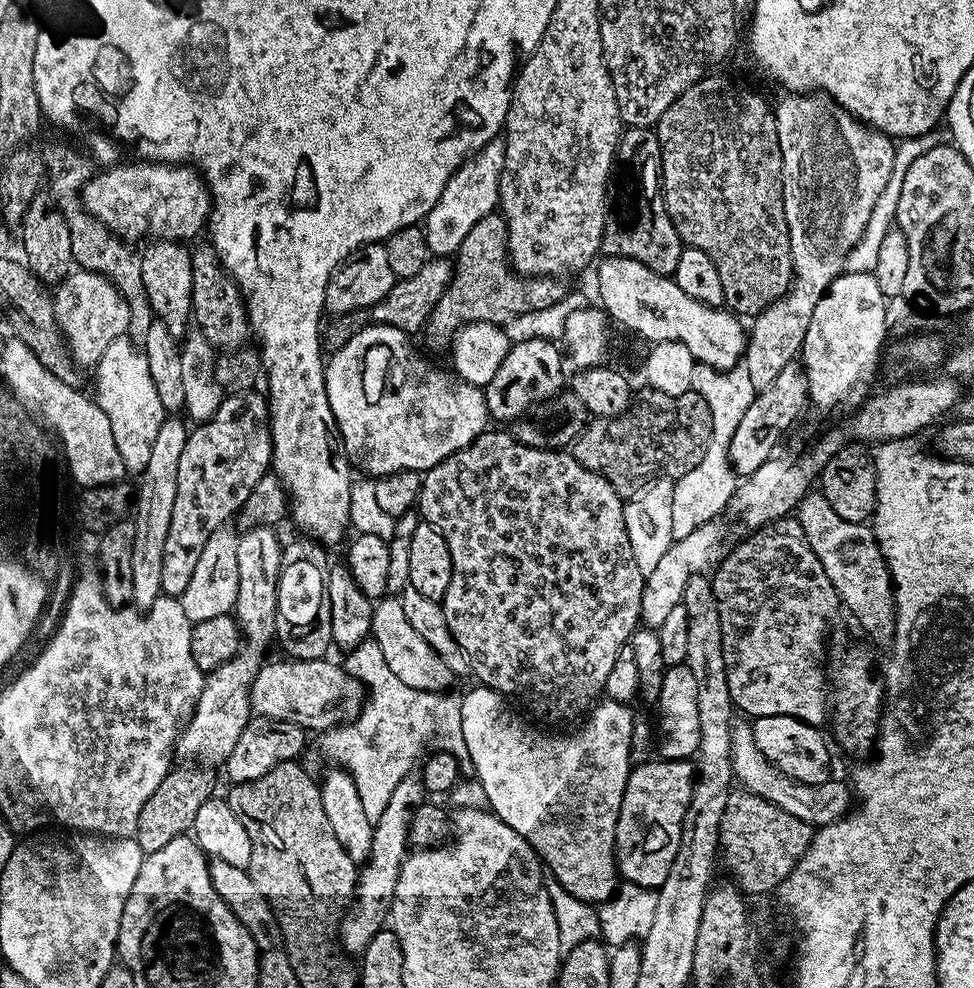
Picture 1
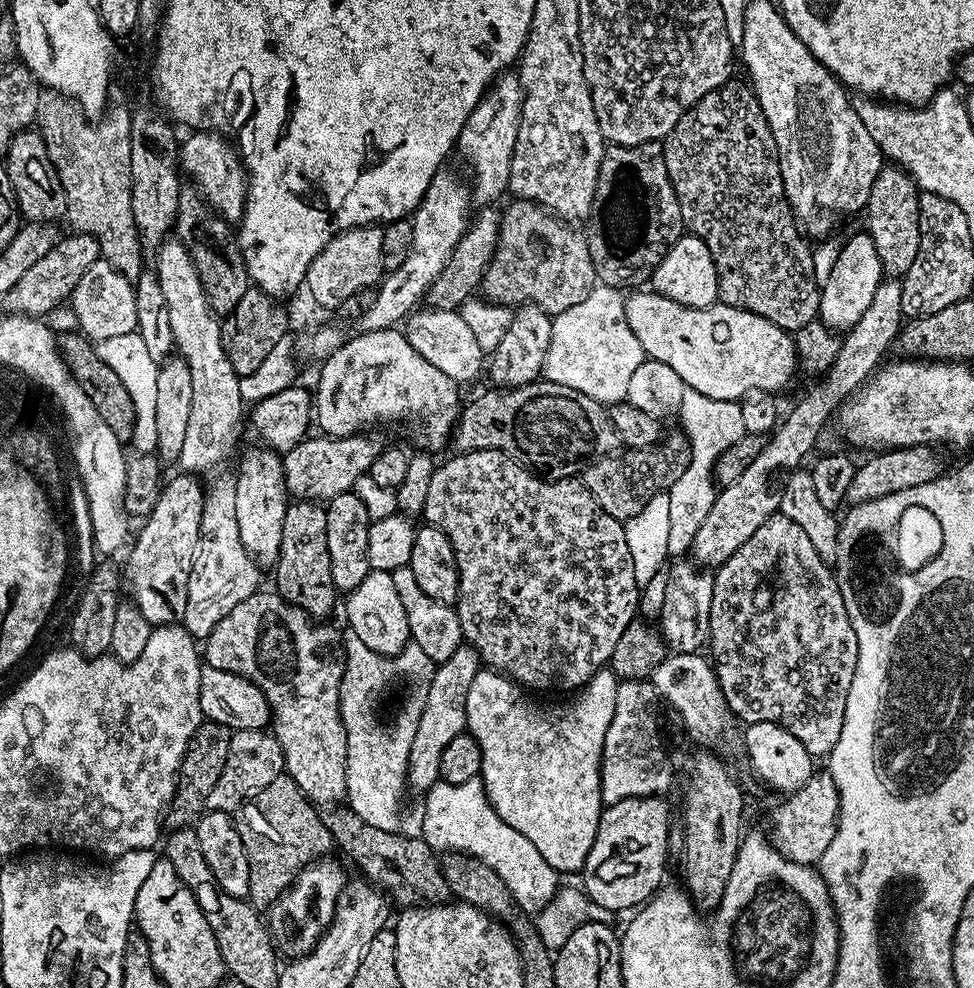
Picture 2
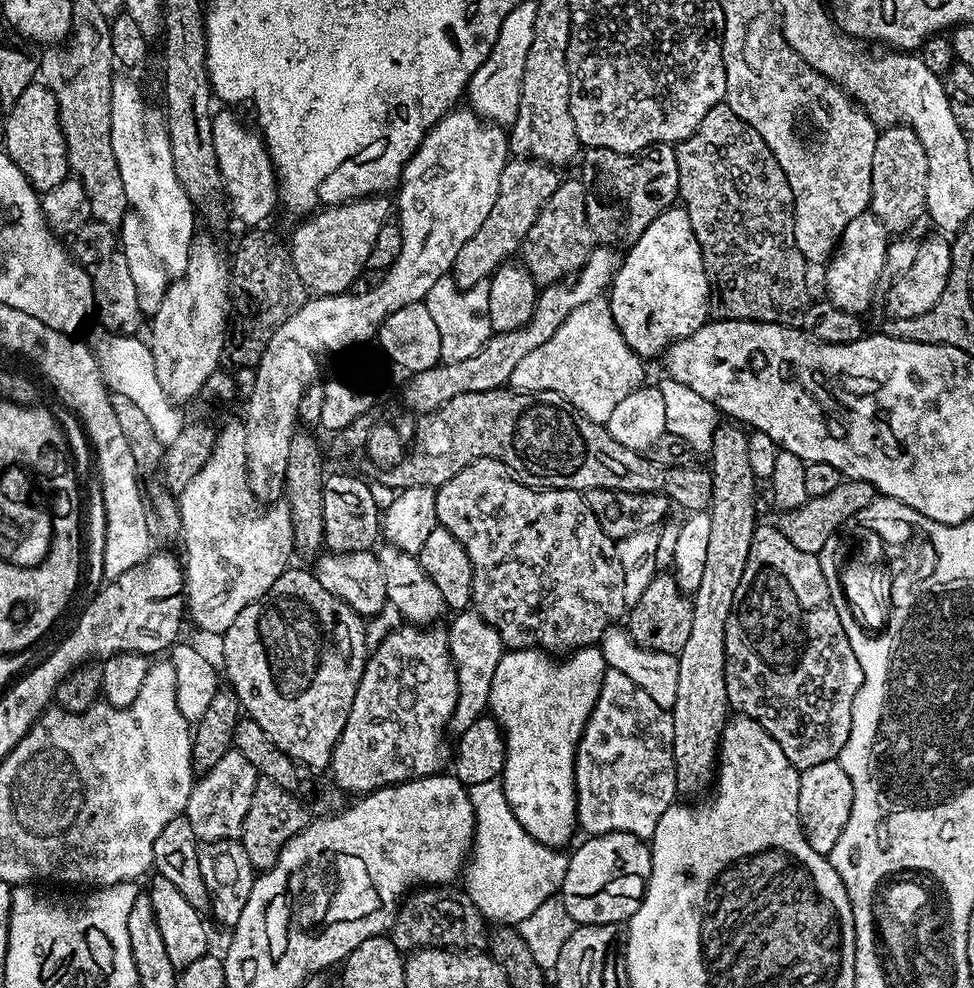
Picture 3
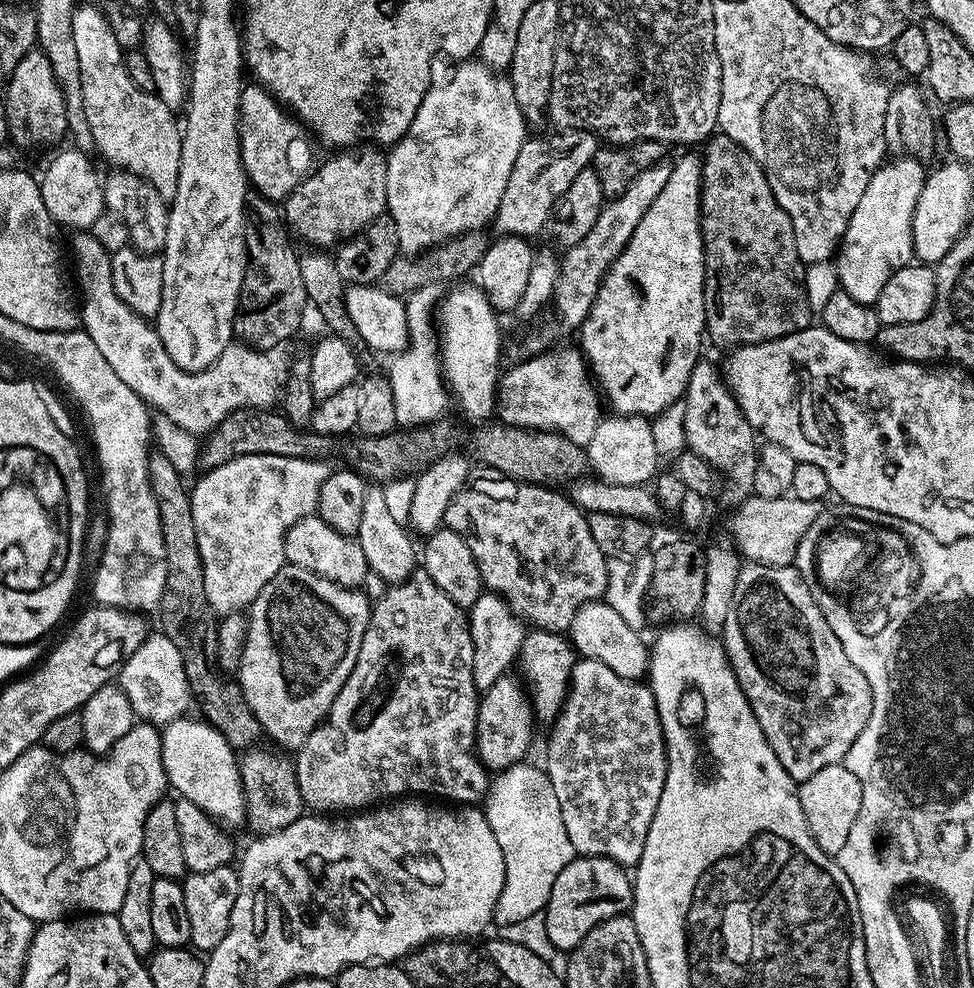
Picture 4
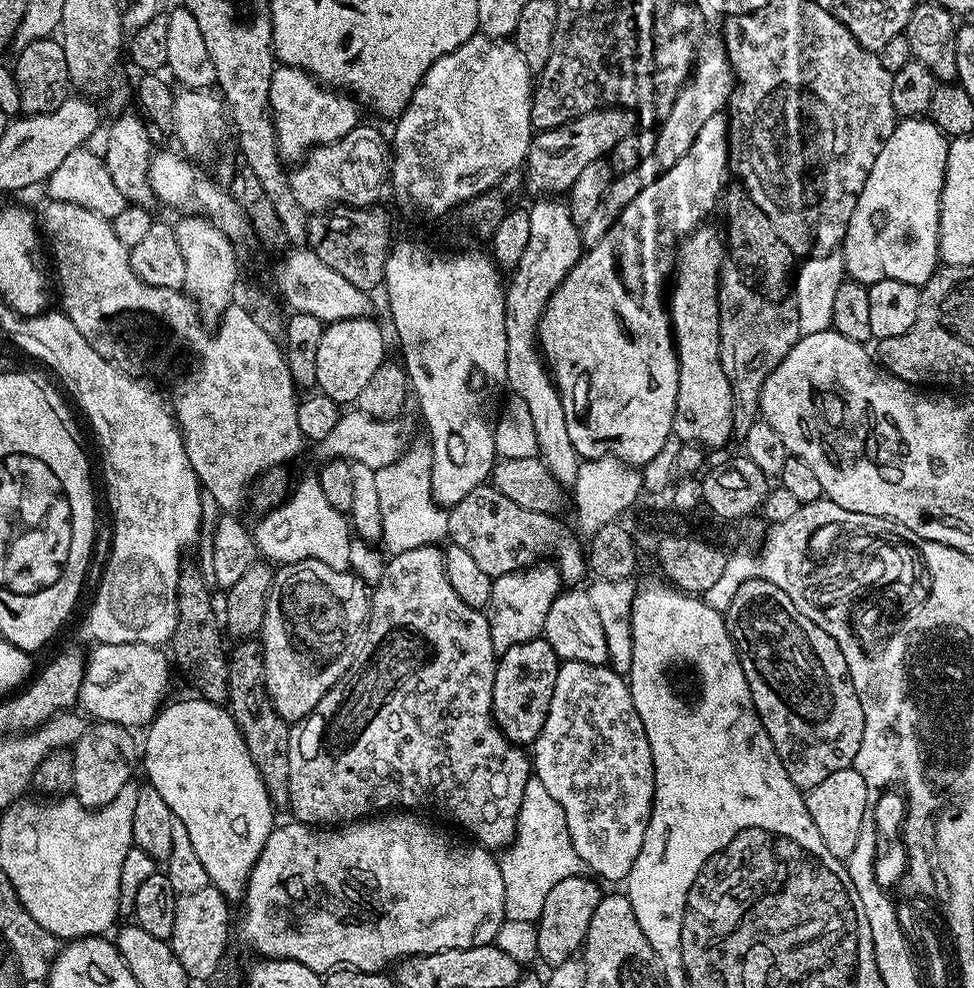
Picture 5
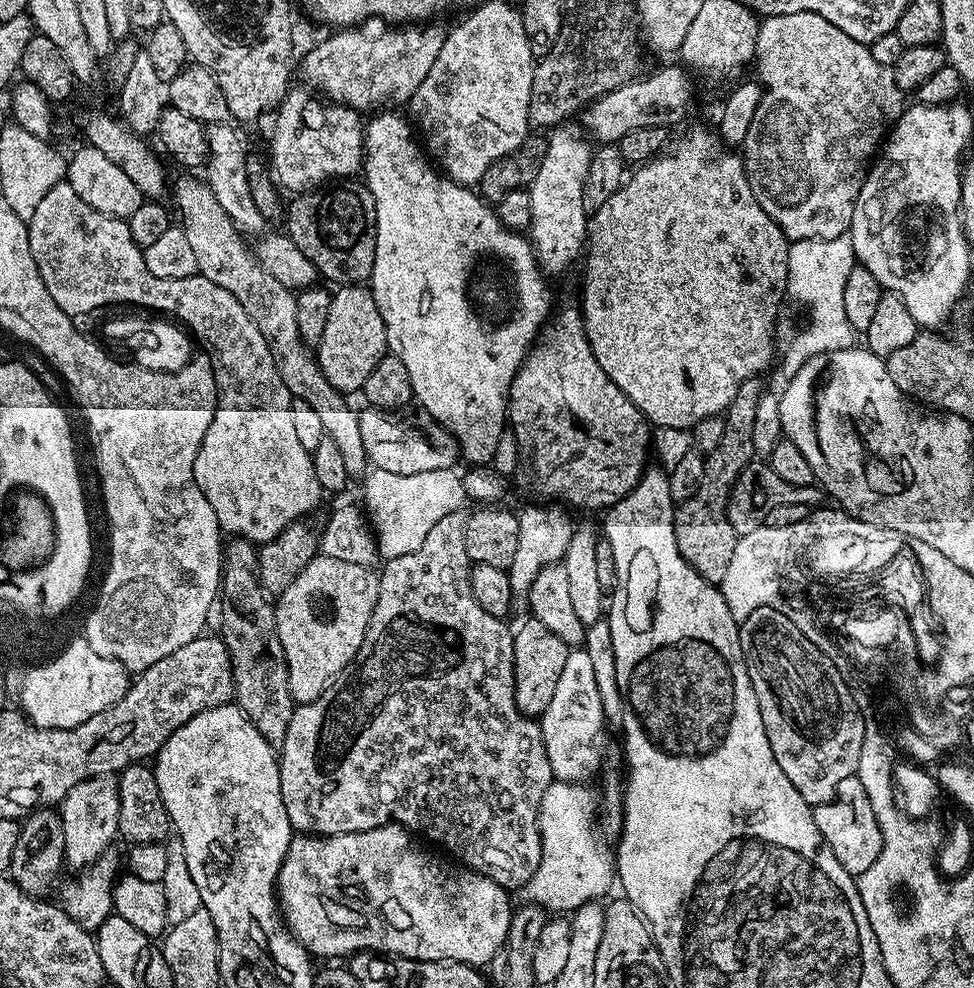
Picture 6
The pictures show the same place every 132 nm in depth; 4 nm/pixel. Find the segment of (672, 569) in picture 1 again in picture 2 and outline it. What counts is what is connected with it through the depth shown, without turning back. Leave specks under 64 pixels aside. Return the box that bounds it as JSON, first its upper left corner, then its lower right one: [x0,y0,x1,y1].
[690,279,905,566]

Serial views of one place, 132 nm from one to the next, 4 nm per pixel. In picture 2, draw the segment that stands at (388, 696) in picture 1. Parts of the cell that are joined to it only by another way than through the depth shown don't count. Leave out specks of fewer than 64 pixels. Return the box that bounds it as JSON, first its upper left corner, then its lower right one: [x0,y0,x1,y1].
[339,630,432,838]

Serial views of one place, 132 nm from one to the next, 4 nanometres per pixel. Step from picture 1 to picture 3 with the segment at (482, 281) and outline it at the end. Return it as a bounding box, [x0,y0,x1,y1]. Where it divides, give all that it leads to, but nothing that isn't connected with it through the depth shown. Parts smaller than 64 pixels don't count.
[518,179,594,286]

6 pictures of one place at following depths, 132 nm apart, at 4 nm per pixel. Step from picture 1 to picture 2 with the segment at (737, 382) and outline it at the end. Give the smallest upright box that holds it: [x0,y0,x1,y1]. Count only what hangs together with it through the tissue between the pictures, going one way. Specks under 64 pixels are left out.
[666,390,745,558]

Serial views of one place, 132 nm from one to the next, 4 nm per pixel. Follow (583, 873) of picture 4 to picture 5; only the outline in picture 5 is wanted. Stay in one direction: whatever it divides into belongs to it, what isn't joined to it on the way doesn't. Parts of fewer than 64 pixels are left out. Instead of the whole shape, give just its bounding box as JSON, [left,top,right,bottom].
[535,874,602,966]

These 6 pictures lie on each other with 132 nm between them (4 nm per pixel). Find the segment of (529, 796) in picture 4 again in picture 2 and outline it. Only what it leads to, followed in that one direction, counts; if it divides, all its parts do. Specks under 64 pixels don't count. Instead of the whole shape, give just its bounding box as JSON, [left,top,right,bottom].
[422,778,558,914]

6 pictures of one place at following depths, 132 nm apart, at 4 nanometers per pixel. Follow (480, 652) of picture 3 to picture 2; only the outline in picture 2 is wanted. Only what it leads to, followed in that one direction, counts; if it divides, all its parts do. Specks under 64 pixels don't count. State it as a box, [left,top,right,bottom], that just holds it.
[407,646,481,794]

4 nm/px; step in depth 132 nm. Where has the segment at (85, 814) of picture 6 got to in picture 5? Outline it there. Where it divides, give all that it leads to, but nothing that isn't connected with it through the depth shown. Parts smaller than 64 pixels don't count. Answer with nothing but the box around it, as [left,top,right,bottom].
[71,722,138,808]

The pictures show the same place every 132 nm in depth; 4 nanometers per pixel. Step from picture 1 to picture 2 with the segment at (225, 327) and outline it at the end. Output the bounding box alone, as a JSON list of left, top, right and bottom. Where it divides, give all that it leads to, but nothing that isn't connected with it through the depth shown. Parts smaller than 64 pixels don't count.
[174,186,250,317]

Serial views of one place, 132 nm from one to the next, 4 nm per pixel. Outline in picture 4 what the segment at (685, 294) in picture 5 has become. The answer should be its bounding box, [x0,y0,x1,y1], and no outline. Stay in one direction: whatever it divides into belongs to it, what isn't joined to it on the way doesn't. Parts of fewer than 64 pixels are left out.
[682,358,758,506]

